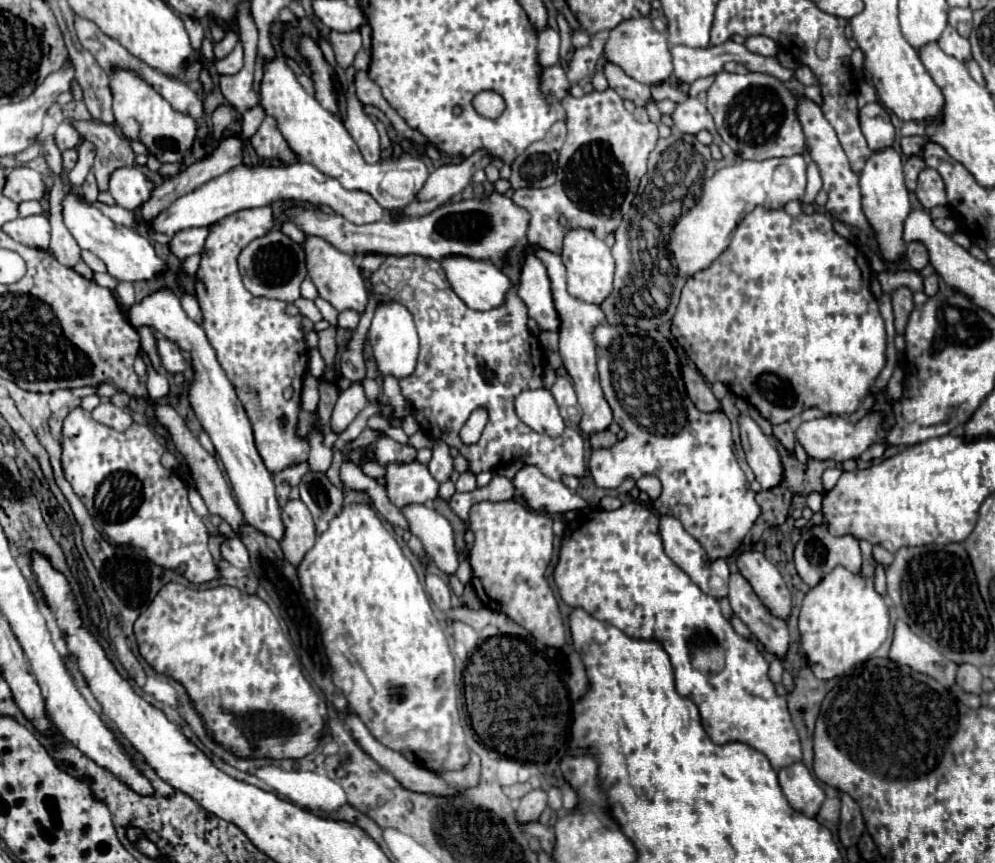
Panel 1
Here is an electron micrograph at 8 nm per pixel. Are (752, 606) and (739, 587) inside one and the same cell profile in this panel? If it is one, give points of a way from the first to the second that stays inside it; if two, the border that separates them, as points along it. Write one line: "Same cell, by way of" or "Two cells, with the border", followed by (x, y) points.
Same cell, by way of (744, 599)

